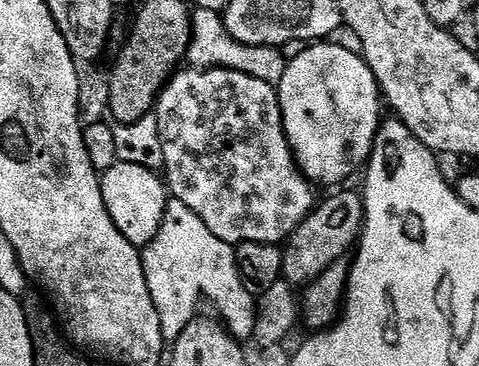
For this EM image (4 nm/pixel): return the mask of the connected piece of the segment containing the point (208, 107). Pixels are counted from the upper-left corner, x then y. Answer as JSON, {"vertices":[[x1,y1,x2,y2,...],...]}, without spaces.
{"vertices":[[205,68,203,70,187,71,177,71,168,83,160,89,160,94,156,97,156,107,154,109,156,114,156,138,159,155,164,155,165,173,163,172,163,175,166,177,166,186,174,186,174,190,175,188,200,188,200,176,216,176,216,182,228,182,228,216,250,216,250,238,222,238,222,242,233,246,246,242,283,245,291,236,292,231,312,213,313,208,318,203,318,195,316,196,315,192,317,189,313,187,308,177,300,171,293,157,292,149,288,147,288,139,284,136,284,124,280,119,280,100,277,89,271,83,260,81,258,78,251,77,250,74,238,73,232,69]]}

